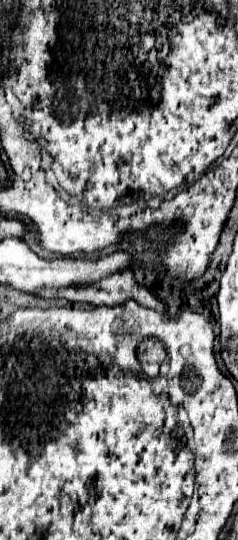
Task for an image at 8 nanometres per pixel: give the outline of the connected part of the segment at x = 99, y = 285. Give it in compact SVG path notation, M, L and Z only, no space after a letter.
M123 271L123 273L113 273L107 275L95 283L87 285L73 285L73 287L41 287L33 295L41 299L65 299L69 303L91 303L91 305L105 305L105 307L115 307L125 303L127 299L139 301L143 307L155 309L159 313L165 311L165 305L147 289L135 283L133 273Z

